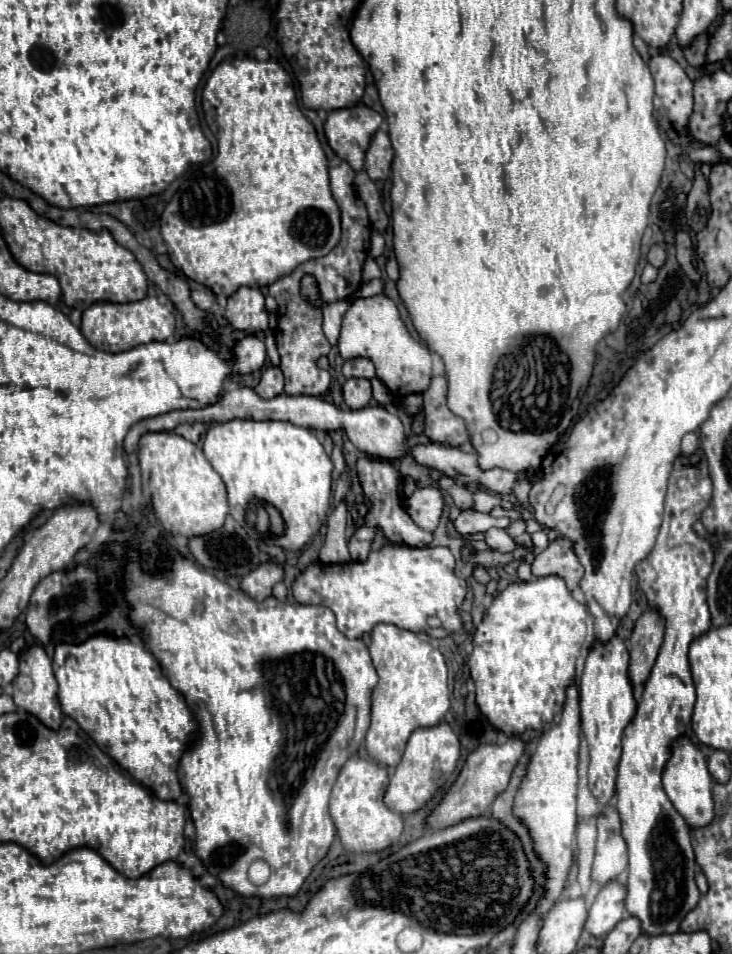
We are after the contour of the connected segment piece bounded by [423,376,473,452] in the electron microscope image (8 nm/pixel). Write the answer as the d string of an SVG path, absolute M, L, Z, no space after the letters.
M443 376L433 378L427 392L423 392L425 404L425 436L433 442L455 446L465 452L473 452L467 430L461 426L461 418L455 416L445 402L447 380Z

